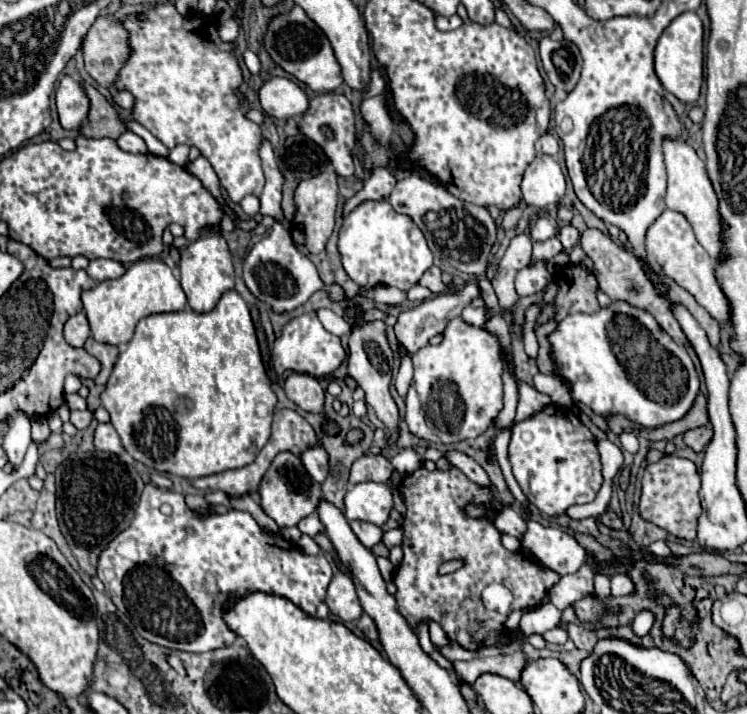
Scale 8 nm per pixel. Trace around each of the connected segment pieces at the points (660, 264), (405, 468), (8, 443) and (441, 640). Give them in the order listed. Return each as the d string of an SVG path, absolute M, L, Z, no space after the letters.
M664 210L654 220L654 224L646 232L646 254L656 268L660 268L666 276L670 276L678 286L688 290L698 300L698 304L702 304L718 322L728 324L730 308L726 296L722 294L714 278L714 258L710 258L708 252L698 244L692 226L686 222L686 218L680 212Z
M404 448L400 450L392 460L390 464L402 474L402 476L408 476L412 474L416 468L422 466L422 456L414 450L414 448Z
M18 410L16 414L22 420L16 420L14 418L14 422L10 424L10 430L4 436L2 448L6 452L16 452L18 450L16 452L16 458L18 458L18 456L24 456L24 448L28 450L28 444L30 444L30 418L22 410Z
M428 622L428 628L430 628L430 638L432 638L432 642L434 642L438 648L444 648L444 646L450 644L448 636L444 634L444 630L442 630L436 622Z

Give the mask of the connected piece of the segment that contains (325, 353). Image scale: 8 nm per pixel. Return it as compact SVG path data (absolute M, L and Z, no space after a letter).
M316 312L310 314L302 314L294 320L290 320L284 328L280 338L276 338L274 348L272 348L272 360L274 360L274 370L278 374L284 374L286 370L292 372L302 372L302 374L310 374L314 378L320 376L328 376L332 370L336 370L340 366L340 362L344 360L344 348L340 344L340 338L330 334L318 320Z

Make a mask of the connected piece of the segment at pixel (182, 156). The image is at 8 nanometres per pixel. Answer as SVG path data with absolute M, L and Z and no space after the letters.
M178 144L176 148L172 148L170 154L168 154L168 160L178 164L178 166L186 166L186 162L188 162L188 146L186 144Z

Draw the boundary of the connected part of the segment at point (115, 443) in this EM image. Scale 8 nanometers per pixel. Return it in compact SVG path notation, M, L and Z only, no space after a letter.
M98 424L96 426L96 430L94 430L94 448L104 450L104 452L112 452L112 454L118 454L118 452L124 450L116 430L112 428L112 424Z

